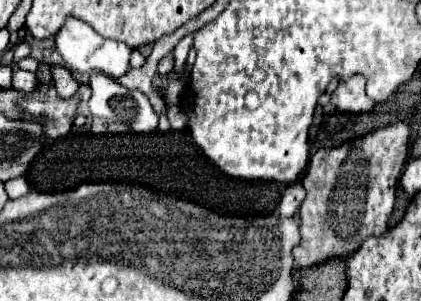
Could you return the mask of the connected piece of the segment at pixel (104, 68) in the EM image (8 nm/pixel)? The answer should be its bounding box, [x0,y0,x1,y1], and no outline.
[54,18,132,78]

